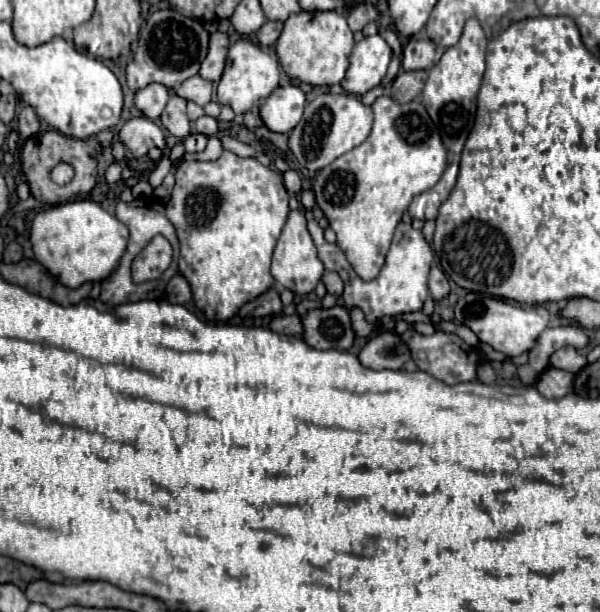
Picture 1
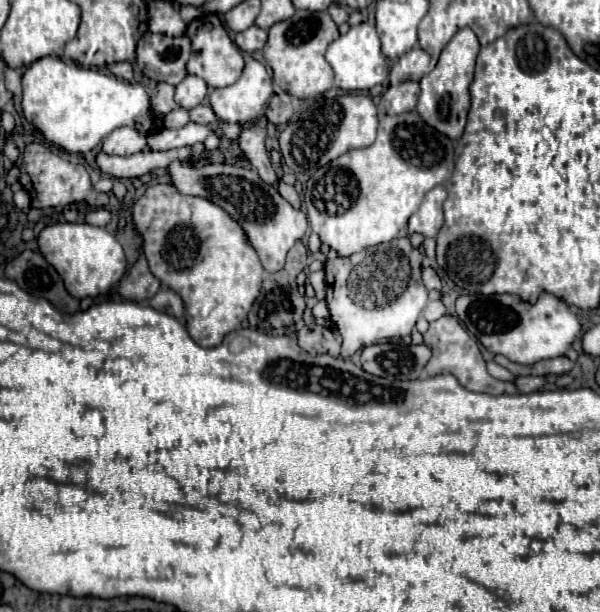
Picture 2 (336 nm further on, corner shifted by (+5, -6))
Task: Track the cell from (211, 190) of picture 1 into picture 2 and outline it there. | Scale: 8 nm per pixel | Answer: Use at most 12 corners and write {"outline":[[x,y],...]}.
{"outline":[[172,184],[134,202],[152,274],[204,348],[236,330],[264,268],[244,228]]}

